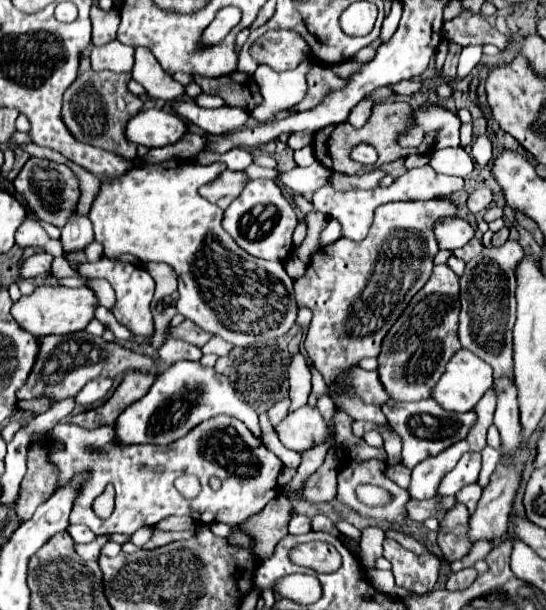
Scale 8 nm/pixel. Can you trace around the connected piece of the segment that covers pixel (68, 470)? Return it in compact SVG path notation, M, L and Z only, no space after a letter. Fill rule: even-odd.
M228 415L206 419L204 423L196 425L194 431L188 431L188 435L180 437L168 447L110 445L112 427L84 431L76 425L58 423L48 431L47 436L51 441L61 442L65 446L65 449L53 451L50 455L50 460L60 471L56 490L68 484L74 475L88 473L87 481L70 513L70 523L86 525L96 535L132 535L140 527L154 527L170 515L188 515L196 523L204 525L226 523L228 527L232 527L228 543L232 543L232 547L248 549L254 547L254 539L242 531L242 523L246 523L252 515L260 513L278 495L276 477L282 471L282 461L258 439L254 439L242 421ZM182 473L192 473L202 483L200 495L192 501L184 499L174 487L176 477ZM212 475L220 477L220 491L212 491L208 487L208 479ZM106 485L112 485L116 489L116 507L112 519L102 521L96 519L96 515L92 513L92 501L106 489Z

